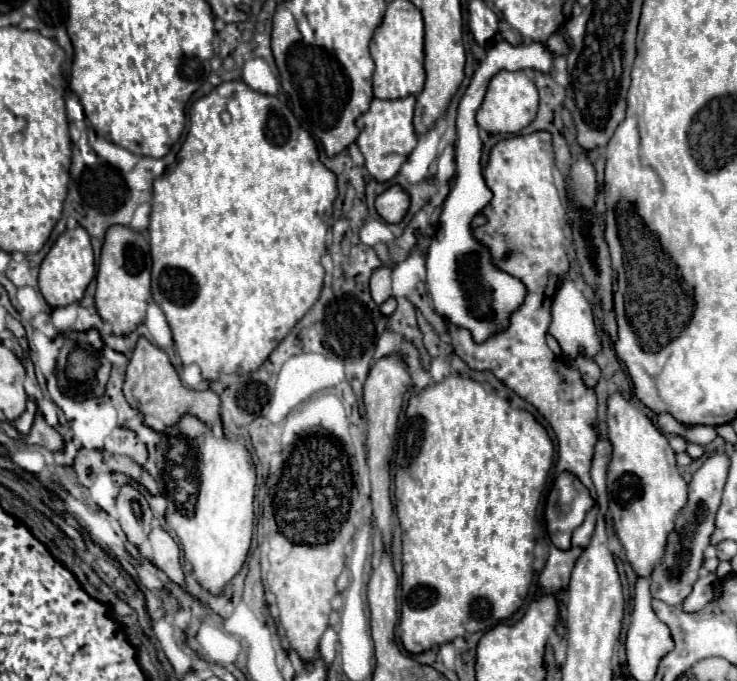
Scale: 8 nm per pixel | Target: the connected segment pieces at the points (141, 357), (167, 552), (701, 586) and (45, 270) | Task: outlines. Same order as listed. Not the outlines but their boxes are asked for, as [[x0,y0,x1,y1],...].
[[124,337,220,427],[148,527,184,587],[682,573,716,613],[38,225,96,307]]

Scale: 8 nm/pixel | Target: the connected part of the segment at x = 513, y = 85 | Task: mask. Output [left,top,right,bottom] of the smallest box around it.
[476,71,538,133]

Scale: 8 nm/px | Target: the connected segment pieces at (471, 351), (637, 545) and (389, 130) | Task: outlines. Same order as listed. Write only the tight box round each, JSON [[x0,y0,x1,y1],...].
[[446,131,597,498],[606,393,688,577],[356,95,418,183]]

